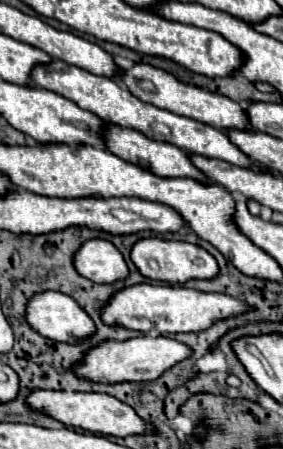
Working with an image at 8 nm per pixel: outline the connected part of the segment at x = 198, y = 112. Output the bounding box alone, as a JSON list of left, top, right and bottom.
[116,64,248,130]

